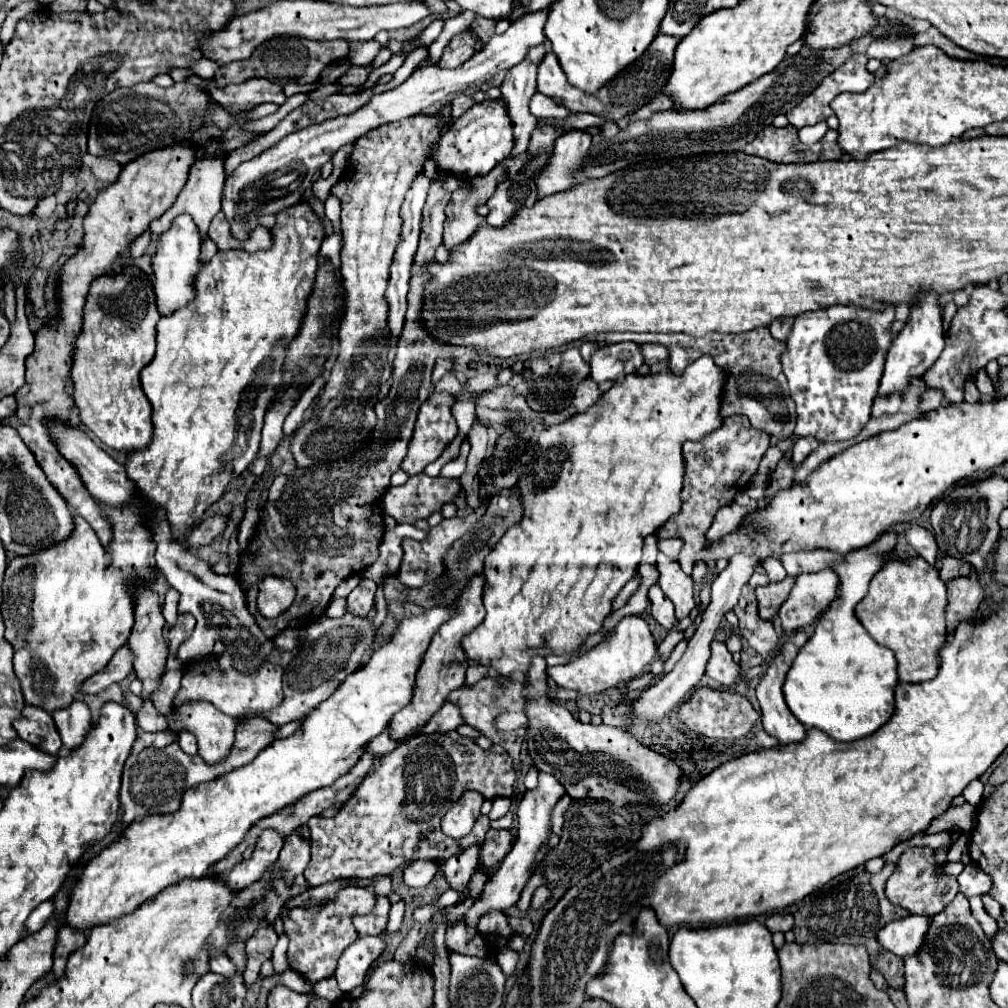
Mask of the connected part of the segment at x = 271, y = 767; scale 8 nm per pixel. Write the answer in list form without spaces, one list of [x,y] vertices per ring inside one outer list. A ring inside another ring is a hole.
[[[440,605],[428,609],[422,615],[402,619],[394,629],[394,635],[372,653],[370,661],[354,673],[350,673],[346,681],[332,693],[332,697],[328,697],[316,709],[312,709],[304,719],[302,727],[294,735],[286,739],[276,739],[272,745],[262,749],[252,763],[238,767],[218,779],[188,789],[176,813],[144,817],[128,825],[124,829],[126,833],[120,835],[118,841],[110,843],[84,865],[80,879],[72,887],[66,923],[76,931],[90,931],[94,925],[104,925],[134,913],[146,899],[154,897],[156,893],[184,877],[200,879],[216,861],[224,859],[238,843],[242,843],[250,827],[256,825],[260,819],[282,811],[286,805],[296,803],[300,797],[320,787],[332,785],[338,777],[348,773],[348,769],[352,769],[360,755],[366,751],[364,745],[368,745],[376,735],[380,735],[388,727],[392,715],[410,701],[416,671],[430,645],[430,639],[438,631],[438,627],[450,619],[450,615],[450,609]]]

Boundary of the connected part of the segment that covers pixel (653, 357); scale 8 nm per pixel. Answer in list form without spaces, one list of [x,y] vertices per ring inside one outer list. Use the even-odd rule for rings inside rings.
[[[642,345],[642,351],[646,357],[646,363],[650,363],[650,365],[668,359],[668,351],[664,349],[664,345]]]

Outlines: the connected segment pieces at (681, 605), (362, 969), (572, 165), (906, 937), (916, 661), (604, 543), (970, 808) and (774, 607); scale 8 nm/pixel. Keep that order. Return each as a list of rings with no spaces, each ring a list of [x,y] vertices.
[[[676,561],[660,563],[658,571],[660,571],[658,585],[676,605],[676,617],[690,615],[690,611],[696,607],[692,577],[686,575]]]
[[[360,937],[356,943],[352,943],[342,953],[334,973],[340,991],[348,993],[358,987],[364,981],[370,965],[384,951],[384,947],[386,943],[382,941],[382,937]]]
[[[566,131],[556,139],[556,147],[548,159],[548,165],[536,177],[538,197],[548,197],[574,185],[576,175],[582,171],[590,141],[592,137],[584,131]]]
[[[908,915],[904,919],[890,921],[888,925],[884,925],[884,929],[880,929],[878,941],[884,949],[898,957],[914,955],[924,941],[928,923],[930,919],[920,915]]]
[[[914,557],[906,563],[890,561],[872,577],[866,597],[856,605],[856,617],[876,643],[894,651],[898,659],[898,679],[902,683],[922,683],[938,673],[938,653],[946,641],[946,605],[946,583],[940,581],[938,569],[926,563],[922,557]]]
[[[704,355],[704,357],[700,357],[700,359],[696,359],[692,365],[688,365],[688,369],[682,373],[682,375],[674,375],[674,373],[670,373],[670,371],[662,371],[662,373],[656,373],[656,375],[652,375],[652,373],[648,373],[648,375],[626,375],[626,377],[622,377],[622,379],[618,379],[616,383],[614,383],[614,387],[610,389],[610,391],[606,391],[590,409],[586,409],[584,413],[578,413],[578,415],[574,415],[572,419],[568,419],[566,423],[562,423],[560,425],[555,425],[551,427],[547,427],[540,435],[537,444],[540,447],[550,447],[552,445],[552,433],[556,433],[558,431],[558,427],[560,427],[560,445],[564,445],[564,465],[560,465],[560,481],[556,481],[556,485],[552,485],[552,489],[544,489],[544,493],[532,493],[532,489],[528,489],[530,493],[524,493],[524,497],[522,497],[522,503],[524,503],[524,517],[522,517],[522,523],[518,523],[518,525],[514,525],[514,527],[510,527],[506,533],[504,533],[504,537],[500,539],[500,543],[494,547],[494,551],[486,557],[486,567],[484,567],[484,579],[486,579],[486,587],[484,587],[484,607],[486,607],[486,619],[482,621],[482,625],[478,625],[478,629],[474,629],[472,633],[468,633],[466,637],[464,637],[464,641],[462,641],[462,649],[464,649],[464,653],[466,653],[466,657],[472,661],[472,663],[480,663],[480,665],[490,665],[500,677],[510,677],[510,673],[512,671],[522,671],[522,673],[526,673],[528,671],[528,667],[530,667],[530,659],[534,657],[534,655],[542,655],[542,657],[548,657],[548,655],[564,655],[564,657],[572,657],[574,653],[576,655],[580,655],[582,653],[582,647],[584,647],[584,643],[586,643],[586,639],[590,637],[590,635],[594,635],[594,633],[598,633],[600,629],[602,629],[602,623],[604,623],[604,619],[612,613],[612,599],[620,593],[620,589],[638,573],[638,565],[640,565],[640,557],[642,557],[642,541],[644,541],[644,537],[646,535],[650,535],[650,533],[656,533],[658,531],[658,527],[660,525],[664,525],[664,521],[666,519],[670,519],[672,515],[676,515],[678,511],[680,511],[680,489],[682,489],[682,471],[684,471],[684,461],[682,461],[682,443],[688,439],[688,437],[706,437],[708,433],[712,433],[712,431],[716,431],[720,425],[722,425],[722,419],[720,419],[720,393],[722,393],[722,385],[724,385],[724,373],[714,365],[714,361],[712,361],[712,357],[710,355]]]
[[[964,803],[960,807],[950,807],[944,815],[932,821],[932,825],[926,829],[926,833],[938,833],[938,831],[948,831],[948,827],[960,823],[962,831],[970,833],[974,829],[974,817],[976,817],[976,807],[970,803]]]
[[[786,577],[780,583],[770,583],[764,587],[756,587],[756,595],[758,595],[758,611],[762,619],[774,619],[780,605],[788,599],[788,593],[792,589],[792,585],[796,583],[794,577]]]

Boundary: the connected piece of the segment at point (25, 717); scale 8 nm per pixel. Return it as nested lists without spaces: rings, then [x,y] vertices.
[[[26,705],[22,709],[22,717],[14,721],[14,729],[18,731],[18,737],[32,743],[34,747],[56,755],[62,747],[60,735],[54,727],[52,715],[46,713],[40,707],[30,707]]]

